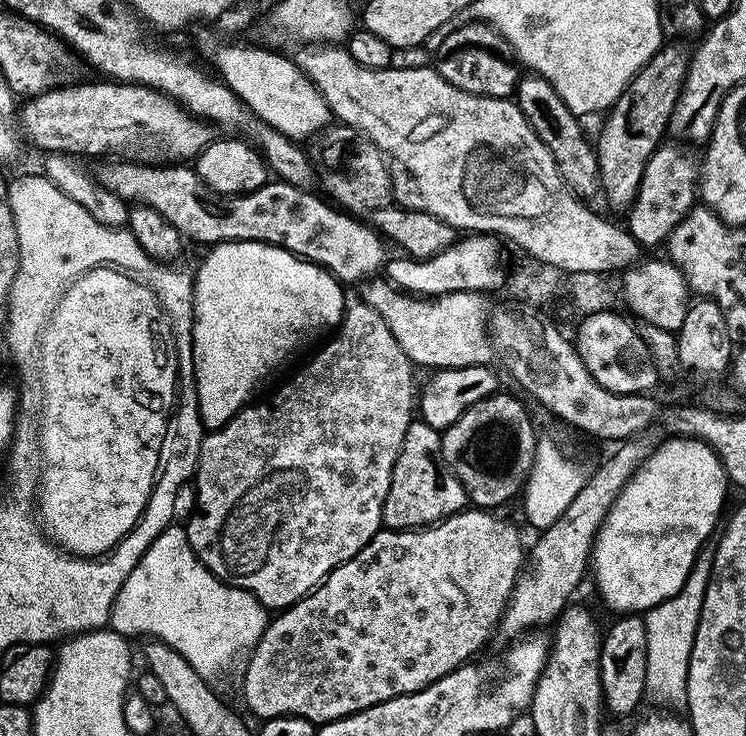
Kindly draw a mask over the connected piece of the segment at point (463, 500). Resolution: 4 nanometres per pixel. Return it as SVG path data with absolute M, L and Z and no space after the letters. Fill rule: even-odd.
M413 419L406 430L406 438L400 447L398 458L394 462L394 470L390 478L390 490L386 494L386 502L382 506L382 524L388 530L411 530L426 528L440 521L450 518L454 514L465 511L470 501L462 482L450 470L446 458L442 454L441 429L430 426L424 420Z

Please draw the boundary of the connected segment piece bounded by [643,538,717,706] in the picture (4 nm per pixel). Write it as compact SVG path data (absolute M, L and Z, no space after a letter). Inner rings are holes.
M708 539L705 544L698 550L698 558L678 594L666 598L658 606L654 606L650 611L643 613L644 629L646 630L646 686L648 687L647 695L657 700L660 706L676 706L672 704L683 705L688 699L688 663L690 654L694 646L694 638L698 630L698 622L702 614L702 602L706 594L708 579L712 577L712 563L716 557L717 541Z

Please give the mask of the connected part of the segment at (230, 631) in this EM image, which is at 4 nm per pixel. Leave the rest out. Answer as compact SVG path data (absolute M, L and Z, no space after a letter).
M169 526L146 550L138 566L131 571L115 598L109 627L122 636L140 636L166 642L178 651L205 678L220 676L240 656L240 651L250 650L262 638L270 619L269 609L246 590L219 580L194 554L183 527Z

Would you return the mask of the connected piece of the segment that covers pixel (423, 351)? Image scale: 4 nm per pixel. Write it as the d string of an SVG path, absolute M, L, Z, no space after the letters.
M387 278L369 279L363 288L363 303L382 314L386 326L390 326L390 334L398 338L398 346L402 346L413 365L439 370L489 365L493 361L495 353L487 330L492 304L483 291L448 292L432 299L409 294Z

